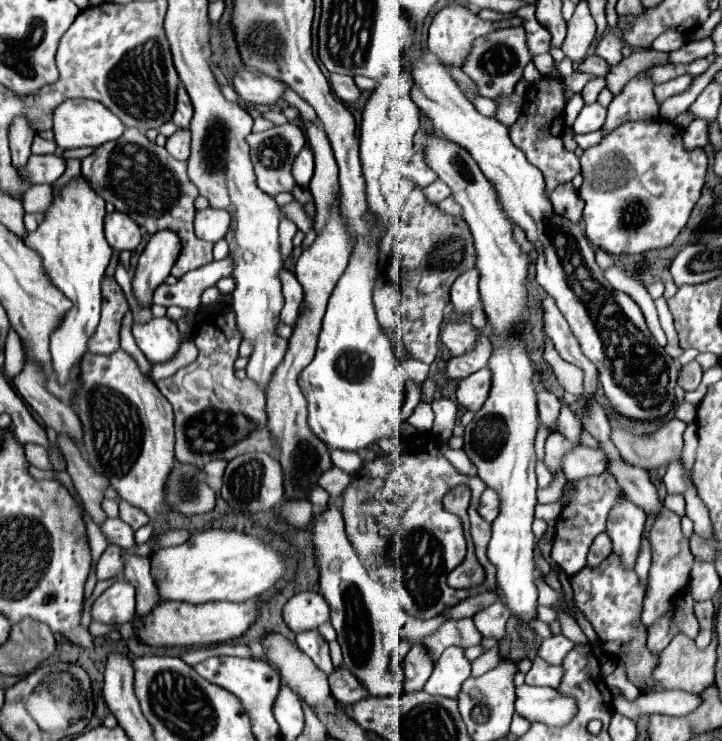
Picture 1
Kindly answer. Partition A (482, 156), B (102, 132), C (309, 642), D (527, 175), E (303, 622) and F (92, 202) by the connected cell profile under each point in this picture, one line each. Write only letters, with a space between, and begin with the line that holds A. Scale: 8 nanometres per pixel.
A D
B
C
E
F

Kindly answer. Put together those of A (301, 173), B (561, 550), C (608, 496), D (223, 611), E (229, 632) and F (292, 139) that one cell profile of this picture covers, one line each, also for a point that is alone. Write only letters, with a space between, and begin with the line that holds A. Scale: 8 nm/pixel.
A
B C
D E
F

